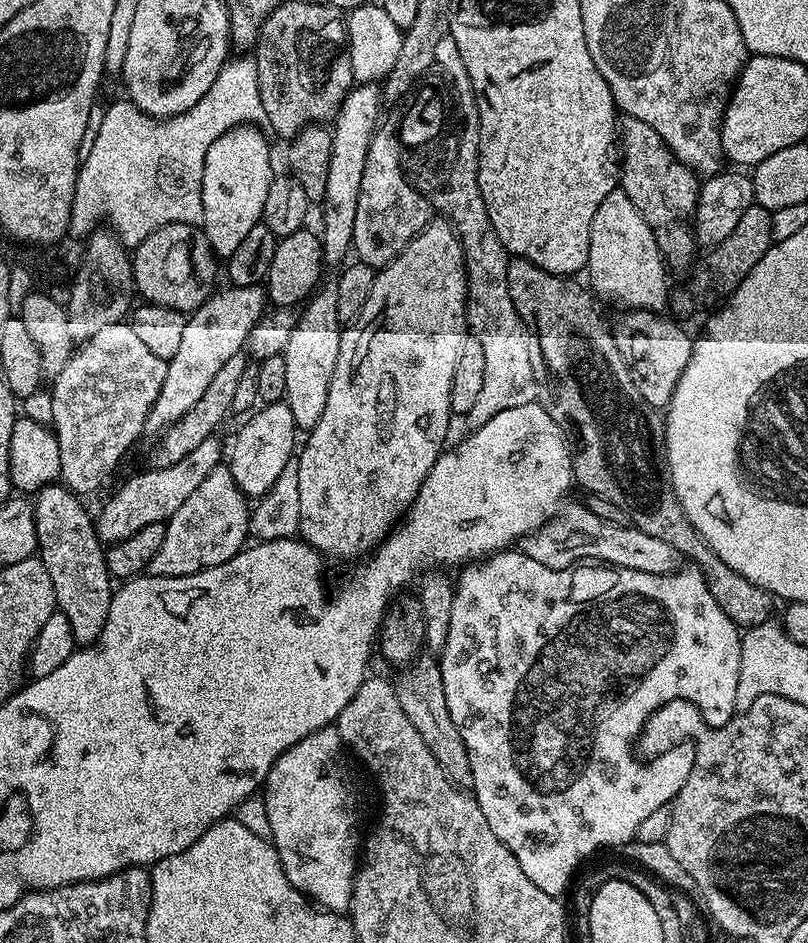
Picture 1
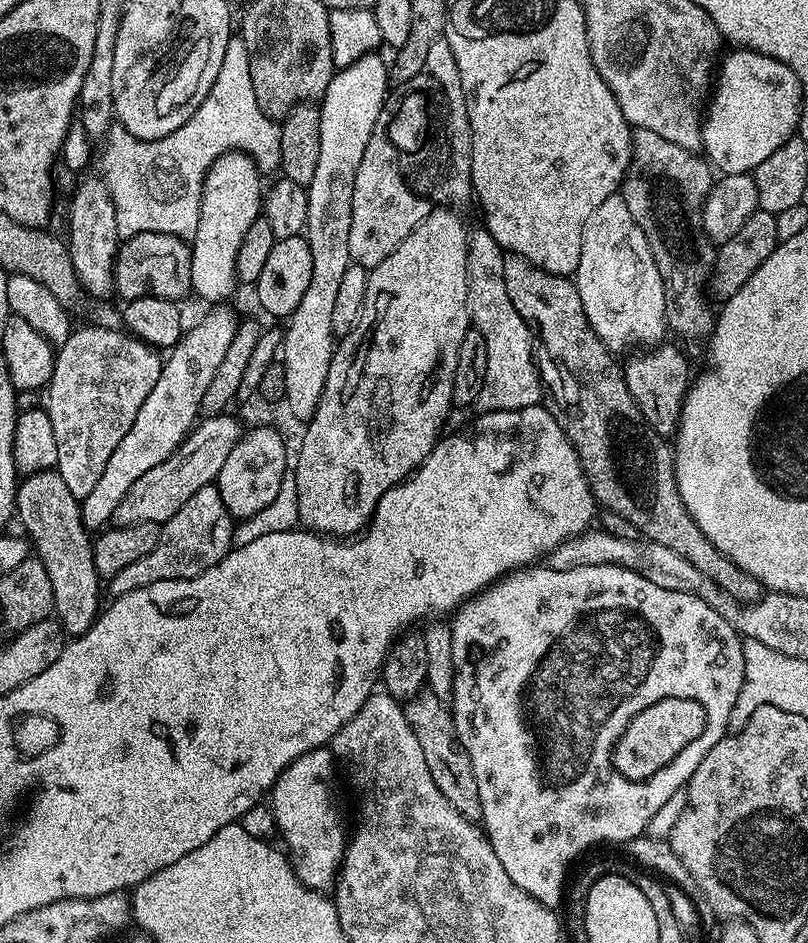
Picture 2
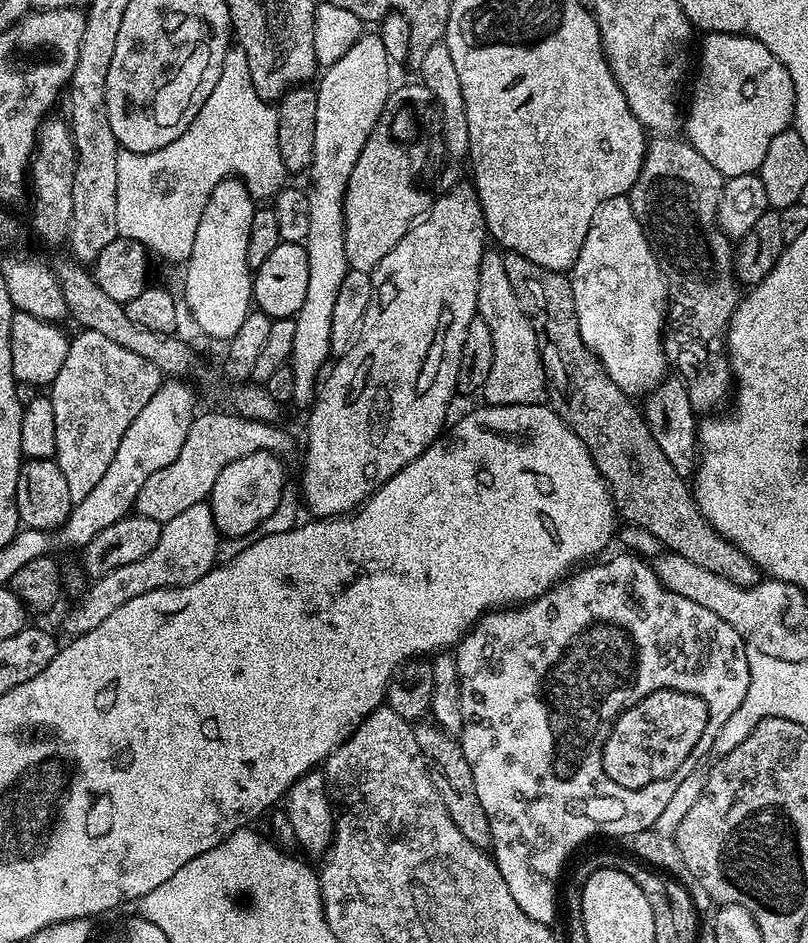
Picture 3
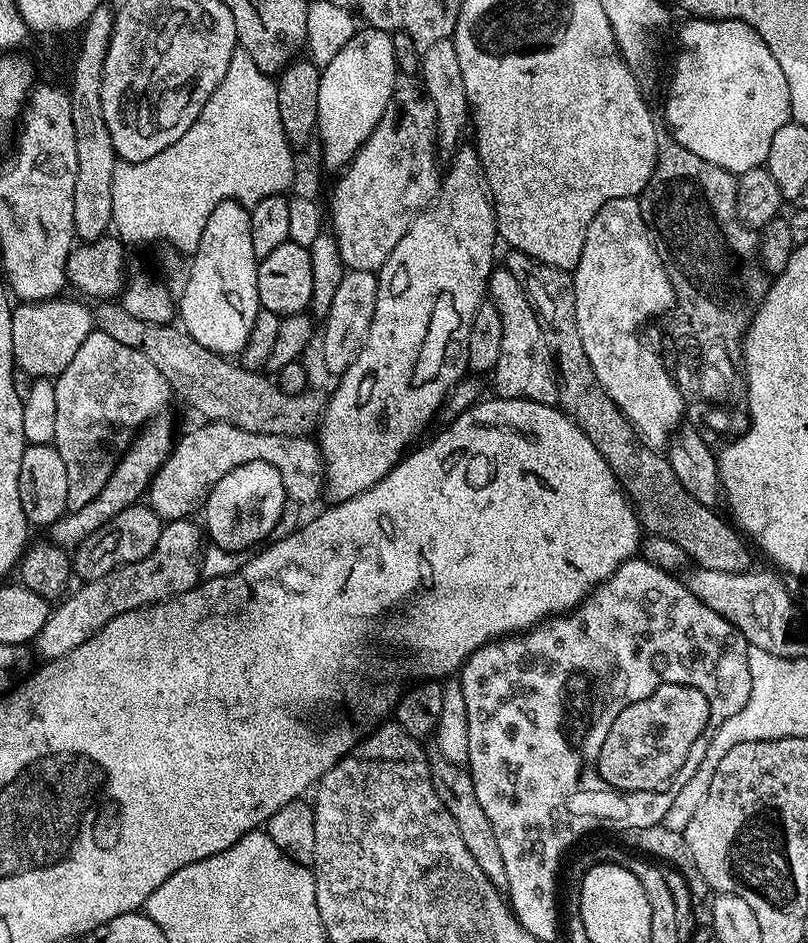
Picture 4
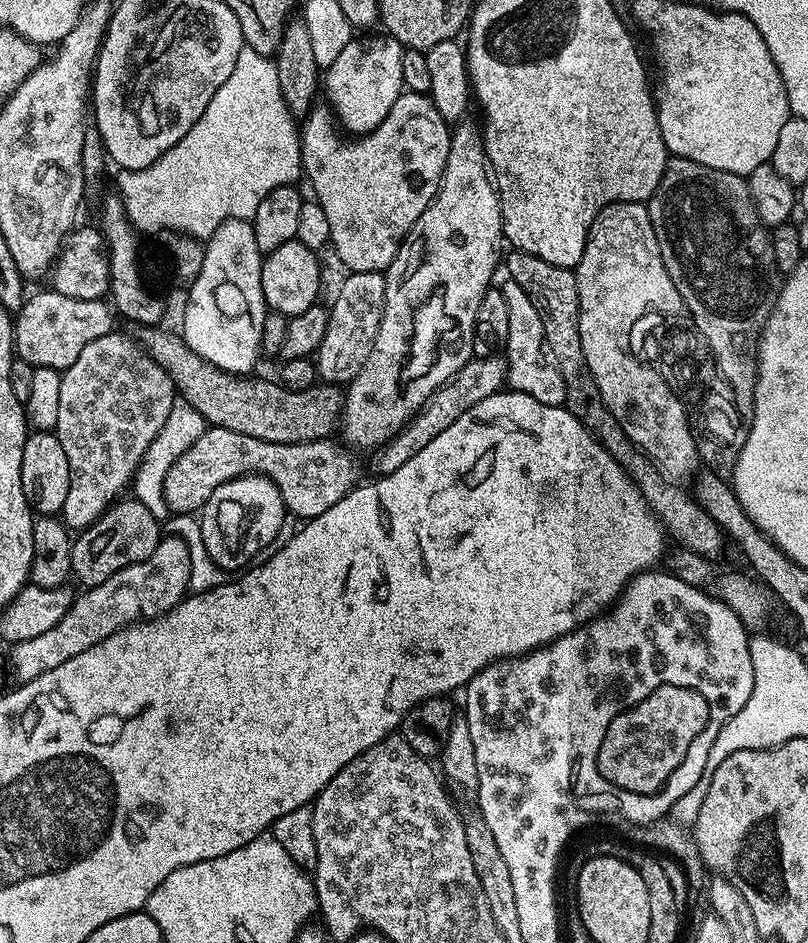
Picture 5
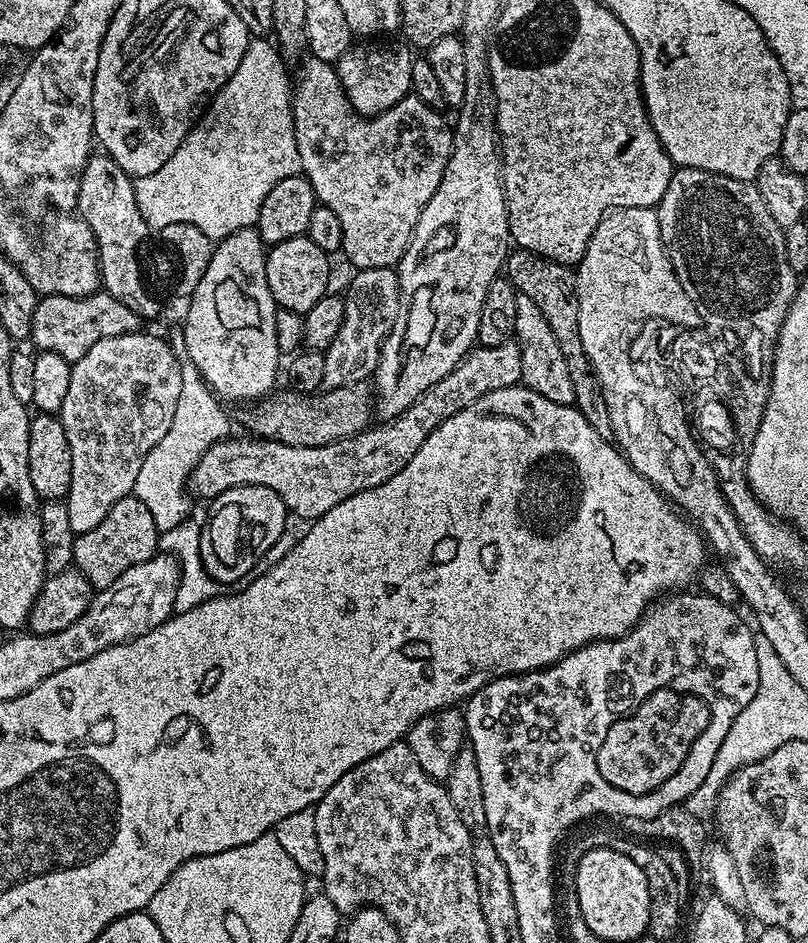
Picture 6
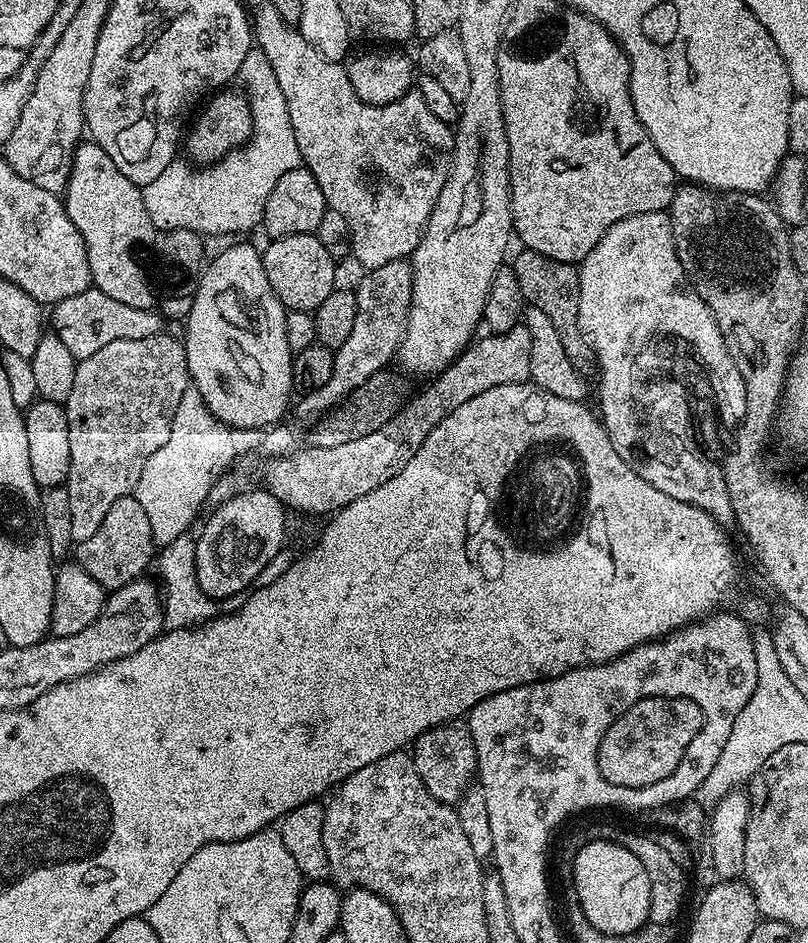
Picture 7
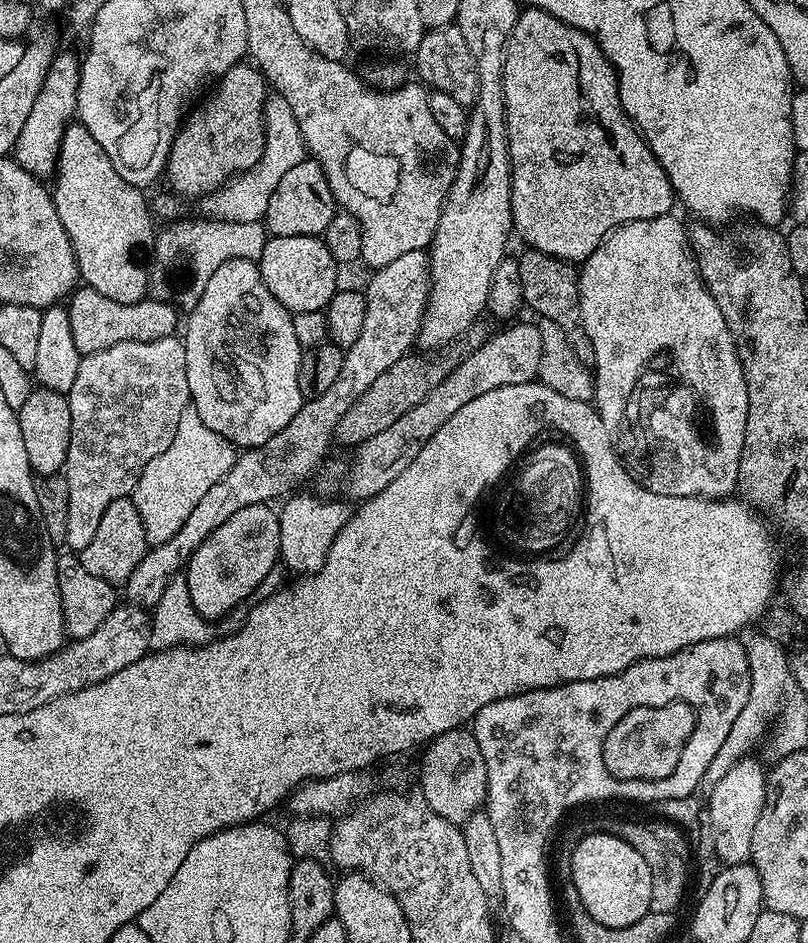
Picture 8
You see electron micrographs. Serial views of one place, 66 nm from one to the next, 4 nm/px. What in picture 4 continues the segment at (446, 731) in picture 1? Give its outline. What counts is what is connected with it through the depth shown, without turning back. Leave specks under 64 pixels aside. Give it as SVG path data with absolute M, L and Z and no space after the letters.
M439 754L433 755L430 760L432 770L432 781L434 790L438 798L442 798L442 806L450 810L450 818L458 826L458 834L462 834L462 842L466 845L466 850L474 857L474 862L482 866L482 874L490 878L490 882L495 888L507 889L506 865L502 862L502 850L498 846L498 838L494 834L494 826L490 826L490 818L486 818L482 805L478 803L478 794L474 790L472 774L467 767L455 764Z

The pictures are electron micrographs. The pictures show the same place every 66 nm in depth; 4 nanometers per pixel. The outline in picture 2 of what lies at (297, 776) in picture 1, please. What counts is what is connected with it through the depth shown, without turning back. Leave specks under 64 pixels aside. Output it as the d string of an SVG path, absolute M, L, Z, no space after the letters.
M327 747L302 754L282 770L270 793L270 809L279 839L284 839L287 858L298 879L315 890L335 885L346 847L346 828L344 832L340 812L332 801L332 764L334 757Z

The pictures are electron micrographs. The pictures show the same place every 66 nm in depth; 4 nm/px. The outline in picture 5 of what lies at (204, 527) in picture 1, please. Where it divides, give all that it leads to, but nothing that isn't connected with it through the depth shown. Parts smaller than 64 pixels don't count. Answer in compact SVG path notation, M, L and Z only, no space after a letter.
M165 535L154 554L141 564L126 566L118 570L118 574L110 574L106 582L84 588L81 596L79 593L73 599L70 610L58 626L37 634L35 638L26 638L26 642L11 645L13 674L20 682L33 680L38 674L46 674L46 670L54 670L54 666L62 666L62 662L82 654L82 650L98 646L98 642L110 638L110 634L120 628L142 620L153 620L155 616L169 612L184 599L189 584L190 550L182 537Z

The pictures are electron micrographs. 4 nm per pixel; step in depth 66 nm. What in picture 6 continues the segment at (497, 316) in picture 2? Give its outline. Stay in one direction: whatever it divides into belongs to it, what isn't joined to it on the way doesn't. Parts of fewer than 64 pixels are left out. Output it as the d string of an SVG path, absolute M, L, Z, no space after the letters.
M522 294L517 295L516 298L512 330L522 354L520 379L523 387L542 394L542 398L550 398L550 402L575 405L574 382L570 382L570 370L566 358L558 346L558 338L554 338L554 330L550 330L550 322L546 322L542 310L538 310L535 302Z

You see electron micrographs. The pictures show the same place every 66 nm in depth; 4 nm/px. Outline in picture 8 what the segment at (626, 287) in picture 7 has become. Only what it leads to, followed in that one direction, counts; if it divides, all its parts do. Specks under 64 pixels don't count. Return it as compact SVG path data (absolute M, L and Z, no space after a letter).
M669 214L649 220L635 220L621 228L615 228L600 243L598 250L594 250L594 254L582 261L578 272L578 320L579 323L584 323L581 324L582 331L594 346L594 368L616 366L616 370L622 368L622 374L616 376L624 378L634 376L636 368L658 348L672 347L676 356L684 356L684 360L700 356L700 348L704 348L704 352L712 352L712 348L716 348L716 352L732 352L735 348L729 343L728 330L725 330L724 322L720 319L720 312L713 303L714 298L700 277L696 257L692 255L689 229L683 228L674 217L675 215Z

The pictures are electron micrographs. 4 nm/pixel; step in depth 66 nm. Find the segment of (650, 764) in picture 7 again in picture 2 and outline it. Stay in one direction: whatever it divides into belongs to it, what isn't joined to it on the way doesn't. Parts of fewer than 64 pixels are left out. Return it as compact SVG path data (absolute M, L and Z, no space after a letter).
M662 698L654 706L646 706L626 726L612 752L612 765L628 780L645 780L658 770L669 767L693 747L696 739L705 735L708 727L706 710L690 698Z

